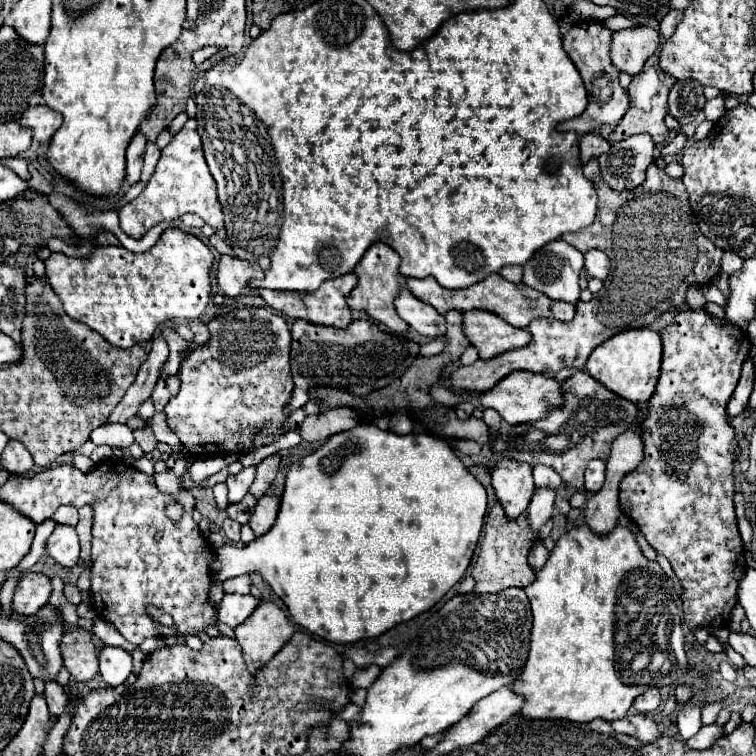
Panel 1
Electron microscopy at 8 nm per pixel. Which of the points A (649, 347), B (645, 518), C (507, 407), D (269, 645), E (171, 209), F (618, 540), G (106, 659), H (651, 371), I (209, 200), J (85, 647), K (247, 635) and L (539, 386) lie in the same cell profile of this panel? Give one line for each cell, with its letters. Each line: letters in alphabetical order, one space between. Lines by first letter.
A H
B
C L
D K
E I
F
G
J

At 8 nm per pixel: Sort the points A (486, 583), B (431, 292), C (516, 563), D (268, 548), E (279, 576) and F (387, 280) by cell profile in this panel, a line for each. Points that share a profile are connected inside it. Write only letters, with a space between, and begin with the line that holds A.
A C
B
D E
F

